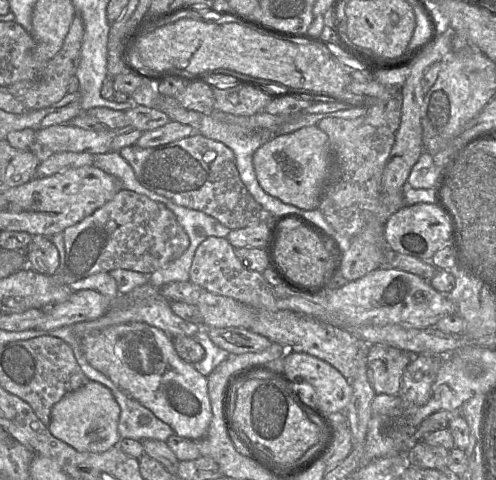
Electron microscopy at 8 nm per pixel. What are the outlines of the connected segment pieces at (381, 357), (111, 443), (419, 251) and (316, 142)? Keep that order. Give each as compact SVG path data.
M370 345L367 377L376 394L397 396L405 369L413 357L409 352L390 345Z
M88 381L53 406L47 427L54 437L79 452L101 453L115 447L120 439L119 416L120 407L111 390L101 383Z
M435 203L404 206L391 215L384 226L384 239L389 249L421 260L431 261L433 255L449 244L451 221L448 214Z
M315 126L271 137L253 155L253 168L264 191L286 204L303 210L318 208L321 193L328 180L331 148L326 133Z

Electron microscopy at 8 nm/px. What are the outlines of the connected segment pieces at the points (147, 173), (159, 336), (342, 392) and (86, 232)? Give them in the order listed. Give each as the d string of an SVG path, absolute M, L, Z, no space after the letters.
M201 134L153 148L131 145L119 154L131 165L138 181L176 205L204 212L229 229L255 223L275 227L282 215L271 215L251 196L240 179L234 152L225 144Z
M144 322L118 324L86 335L81 345L88 363L93 368L106 375L118 388L151 410L178 436L193 441L205 436L212 419L207 377L200 374L193 364L179 357L171 337L162 330Z
M291 352L284 358L284 372L293 382L307 382L312 385L318 396L318 406L328 415L344 413L353 394L353 389L349 381L329 363L304 352Z
M126 189L76 225L66 228L63 235L65 264L51 278L66 285L114 269L151 275L180 258L190 244L188 234L166 205Z

